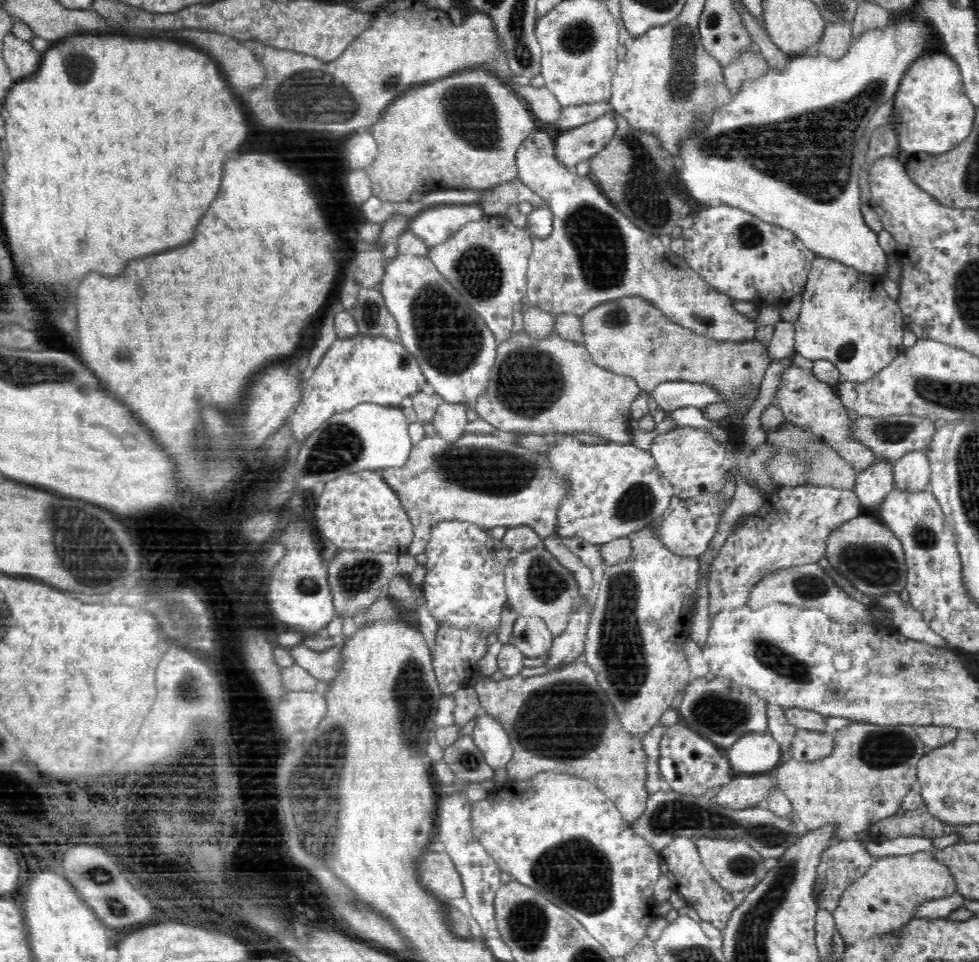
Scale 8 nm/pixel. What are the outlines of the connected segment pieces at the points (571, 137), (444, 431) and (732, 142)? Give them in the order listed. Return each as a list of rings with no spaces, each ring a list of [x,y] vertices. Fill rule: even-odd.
[[[606,112],[588,124],[558,133],[555,136],[556,160],[574,169],[580,162],[598,154],[615,133],[617,124],[613,114],[616,112]]]
[[[441,401],[433,419],[437,433],[448,443],[456,443],[465,433],[467,421],[467,405],[450,405]]]
[[[900,16],[900,18],[892,18],[892,24],[884,30],[866,30],[860,34],[858,40],[853,40],[848,48],[848,52],[842,58],[828,58],[817,54],[817,56],[789,57],[788,64],[780,71],[770,66],[766,77],[761,77],[759,80],[752,81],[745,84],[739,90],[738,96],[732,100],[732,106],[728,106],[728,110],[718,110],[714,116],[714,122],[708,130],[704,129],[695,136],[689,137],[682,142],[682,168],[680,168],[680,178],[683,179],[684,189],[688,190],[688,194],[694,201],[698,200],[698,207],[717,204],[727,204],[730,206],[740,207],[740,209],[747,211],[749,214],[758,216],[764,222],[776,224],[782,228],[791,230],[796,233],[796,236],[806,245],[810,250],[813,250],[818,256],[830,258],[850,266],[853,269],[859,270],[861,273],[874,274],[880,278],[886,278],[888,272],[888,258],[886,252],[878,245],[878,233],[866,225],[863,218],[862,209],[860,206],[865,199],[861,196],[860,190],[860,166],[856,162],[860,162],[856,156],[857,148],[861,145],[864,129],[868,121],[874,116],[874,112],[894,100],[898,87],[900,87],[904,74],[908,72],[909,66],[920,58],[920,55],[925,50],[927,42],[929,41],[930,32],[926,24],[915,19]],[[732,162],[738,162],[740,166],[744,166],[746,170],[732,170]]]

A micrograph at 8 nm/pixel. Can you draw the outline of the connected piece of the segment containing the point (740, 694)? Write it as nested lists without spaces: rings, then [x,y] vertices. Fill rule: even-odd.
[[[698,677],[685,686],[676,704],[679,721],[720,748],[726,749],[732,746],[745,734],[751,732],[766,732],[769,730],[767,703],[756,696],[752,690],[748,690],[746,686],[736,686],[736,684],[734,684],[732,680],[728,680],[728,678],[714,677],[712,680],[706,680],[705,677]]]

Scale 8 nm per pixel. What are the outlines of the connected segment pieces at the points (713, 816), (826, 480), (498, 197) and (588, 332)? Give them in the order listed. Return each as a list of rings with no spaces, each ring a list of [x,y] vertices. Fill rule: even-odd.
[[[667,788],[649,795],[643,816],[631,824],[634,832],[642,835],[642,838],[657,852],[662,850],[662,848],[666,848],[678,836],[685,836],[695,840],[702,838],[702,836],[707,836],[708,838],[726,838],[728,840],[735,838],[745,842],[748,846],[756,849],[756,852],[764,859],[779,859],[785,853],[784,850],[790,847],[802,835],[796,829],[794,822],[774,814],[768,808],[752,806],[751,809],[736,810],[718,805],[716,801],[712,801],[710,795],[692,796],[691,794],[680,794],[680,792],[674,792]]]
[[[821,451],[815,453],[814,464],[810,466],[811,483],[815,486],[830,486],[839,490],[853,490],[856,485],[857,472],[838,453]]]
[[[516,178],[486,191],[478,204],[488,217],[506,217],[506,212],[512,204],[519,205],[524,202],[531,204],[534,208],[547,206],[546,201],[536,191]]]
[[[622,297],[608,301],[588,310],[580,317],[584,346],[596,365],[614,374],[633,378],[643,390],[653,390],[662,382],[688,381],[716,387],[726,402],[736,412],[743,408],[750,410],[756,400],[755,392],[760,387],[766,368],[772,360],[768,358],[767,347],[758,340],[745,343],[717,341],[698,334],[696,331],[677,325],[663,310],[642,297]]]

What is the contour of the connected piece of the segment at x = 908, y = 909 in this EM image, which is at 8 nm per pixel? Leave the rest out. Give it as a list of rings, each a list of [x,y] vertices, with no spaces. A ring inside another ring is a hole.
[[[933,852],[876,858],[874,864],[866,870],[866,874],[844,891],[838,907],[832,911],[835,930],[840,933],[846,946],[859,940],[868,940],[875,934],[902,927],[913,920],[914,909],[922,906],[924,902],[953,896],[956,893],[955,888],[954,877],[946,866],[935,860]]]

